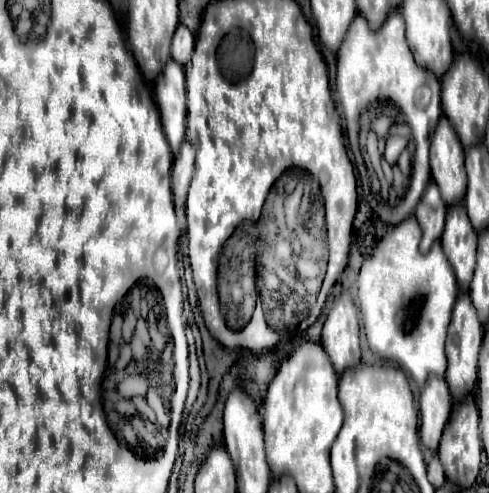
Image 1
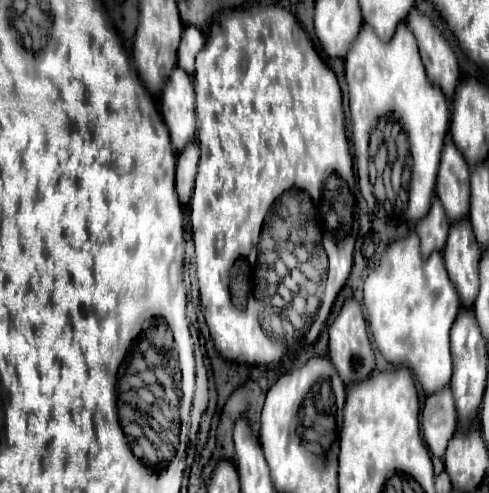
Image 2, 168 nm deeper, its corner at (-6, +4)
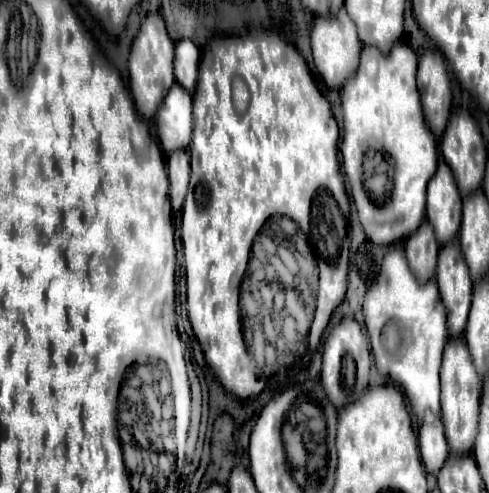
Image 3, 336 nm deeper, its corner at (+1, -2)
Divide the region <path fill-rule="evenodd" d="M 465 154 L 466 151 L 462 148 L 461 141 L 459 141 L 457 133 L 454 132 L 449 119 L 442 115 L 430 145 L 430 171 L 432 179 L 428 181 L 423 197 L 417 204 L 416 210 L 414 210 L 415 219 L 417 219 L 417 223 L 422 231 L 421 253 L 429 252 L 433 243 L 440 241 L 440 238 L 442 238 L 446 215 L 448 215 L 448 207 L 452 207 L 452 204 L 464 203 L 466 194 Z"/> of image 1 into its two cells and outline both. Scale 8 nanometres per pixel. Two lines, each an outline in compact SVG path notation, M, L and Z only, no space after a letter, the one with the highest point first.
M446 116L439 119L430 145L430 171L445 205L464 203L466 151Z
M430 179L423 197L414 210L415 219L422 231L421 253L429 252L433 243L442 238L446 215L448 215L448 206L445 205L435 180Z

